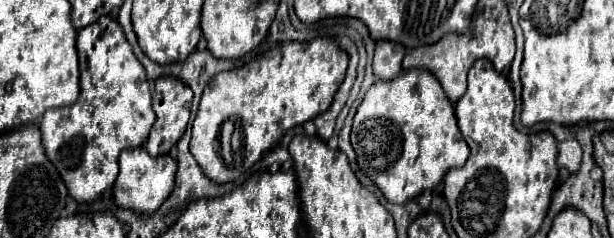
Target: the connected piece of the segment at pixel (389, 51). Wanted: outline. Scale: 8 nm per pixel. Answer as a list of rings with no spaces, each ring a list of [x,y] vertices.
[[[378,41],[372,61],[372,71],[382,81],[392,81],[402,71],[402,59],[406,49],[392,41]]]

